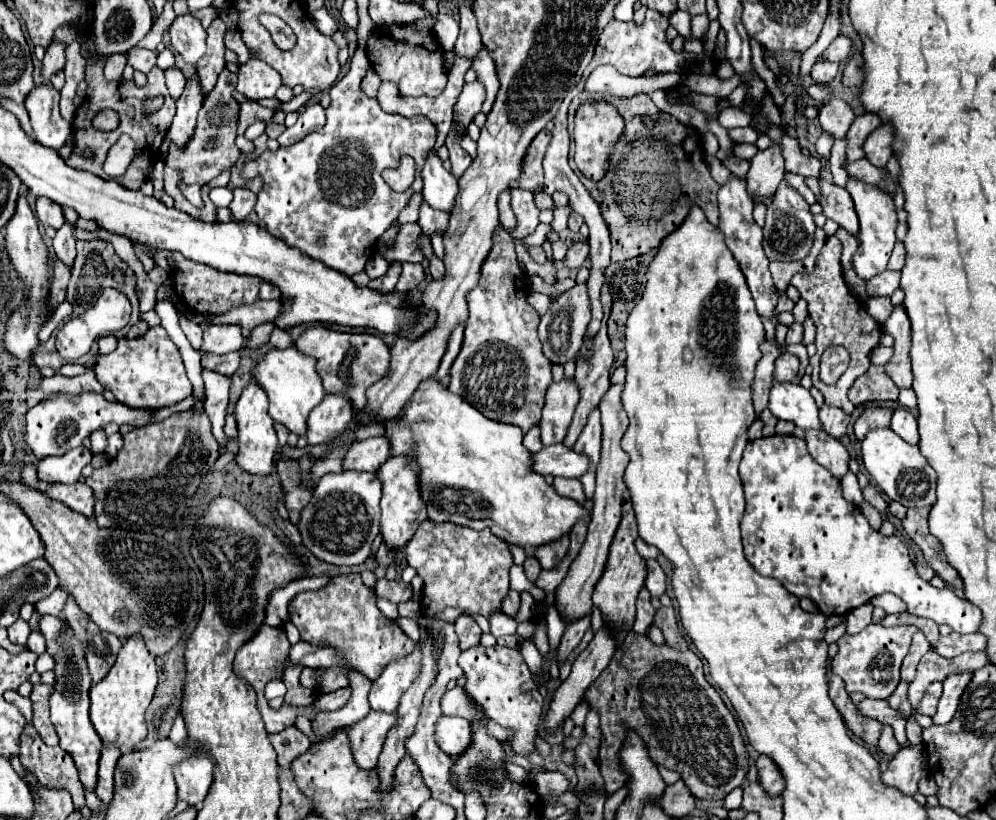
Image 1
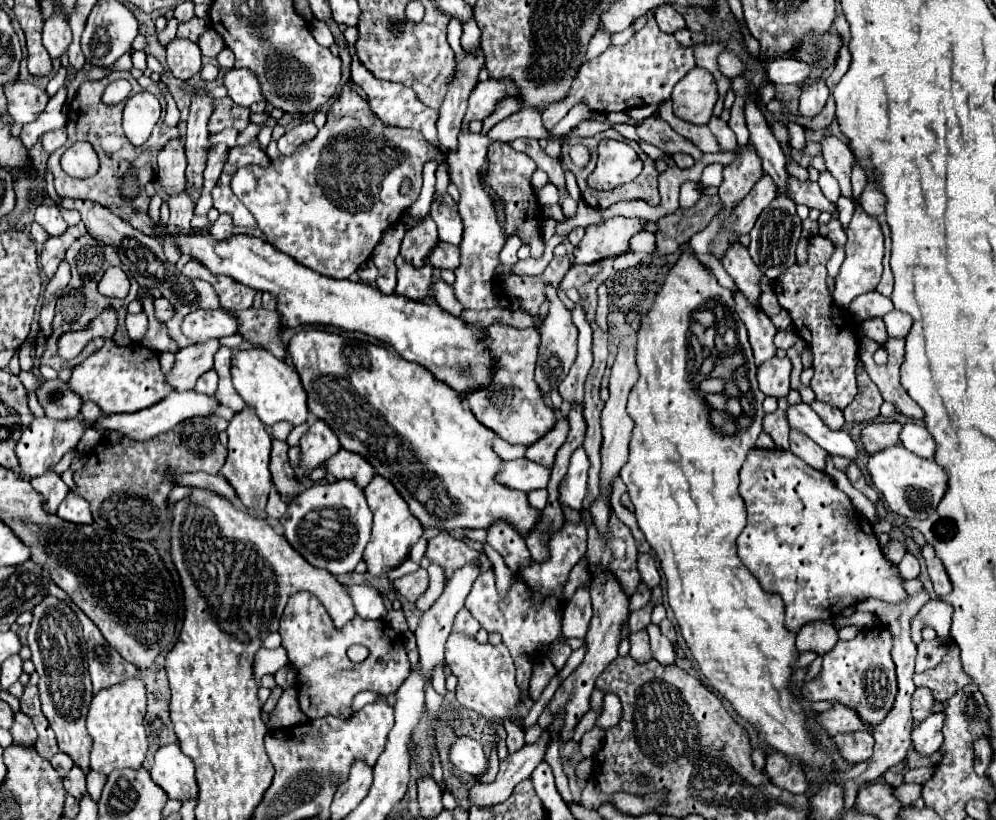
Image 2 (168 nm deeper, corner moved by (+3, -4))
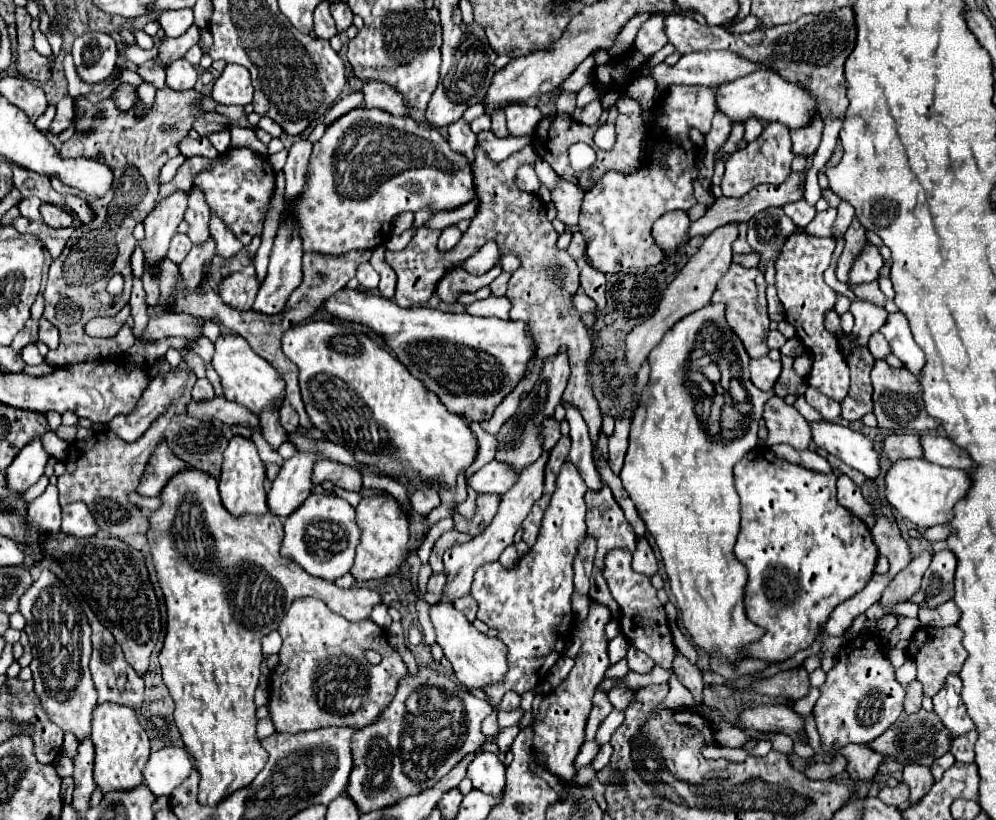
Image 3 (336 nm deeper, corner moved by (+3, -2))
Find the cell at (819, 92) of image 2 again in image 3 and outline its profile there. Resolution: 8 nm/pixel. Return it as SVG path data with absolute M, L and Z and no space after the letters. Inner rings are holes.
M813 114L809 126L803 126L801 130L791 130L791 140L793 140L793 154L815 154L819 142L821 142L821 132L823 132L823 122L817 114Z

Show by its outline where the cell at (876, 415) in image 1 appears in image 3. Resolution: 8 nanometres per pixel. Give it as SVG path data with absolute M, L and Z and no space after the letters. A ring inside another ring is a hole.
M889 434L883 438L883 454L895 462L899 458L921 458L917 434Z

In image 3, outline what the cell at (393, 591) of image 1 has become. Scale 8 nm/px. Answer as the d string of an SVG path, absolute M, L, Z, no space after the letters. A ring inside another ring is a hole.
M433 572L427 580L427 592L429 594L441 594L443 586L445 586L445 572L441 572L441 574Z

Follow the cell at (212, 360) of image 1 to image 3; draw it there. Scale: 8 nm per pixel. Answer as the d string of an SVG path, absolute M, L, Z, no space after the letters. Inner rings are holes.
M199 378L193 386L193 398L195 400L201 400L201 398L213 398L215 390L213 390L213 384L207 380L207 378Z

